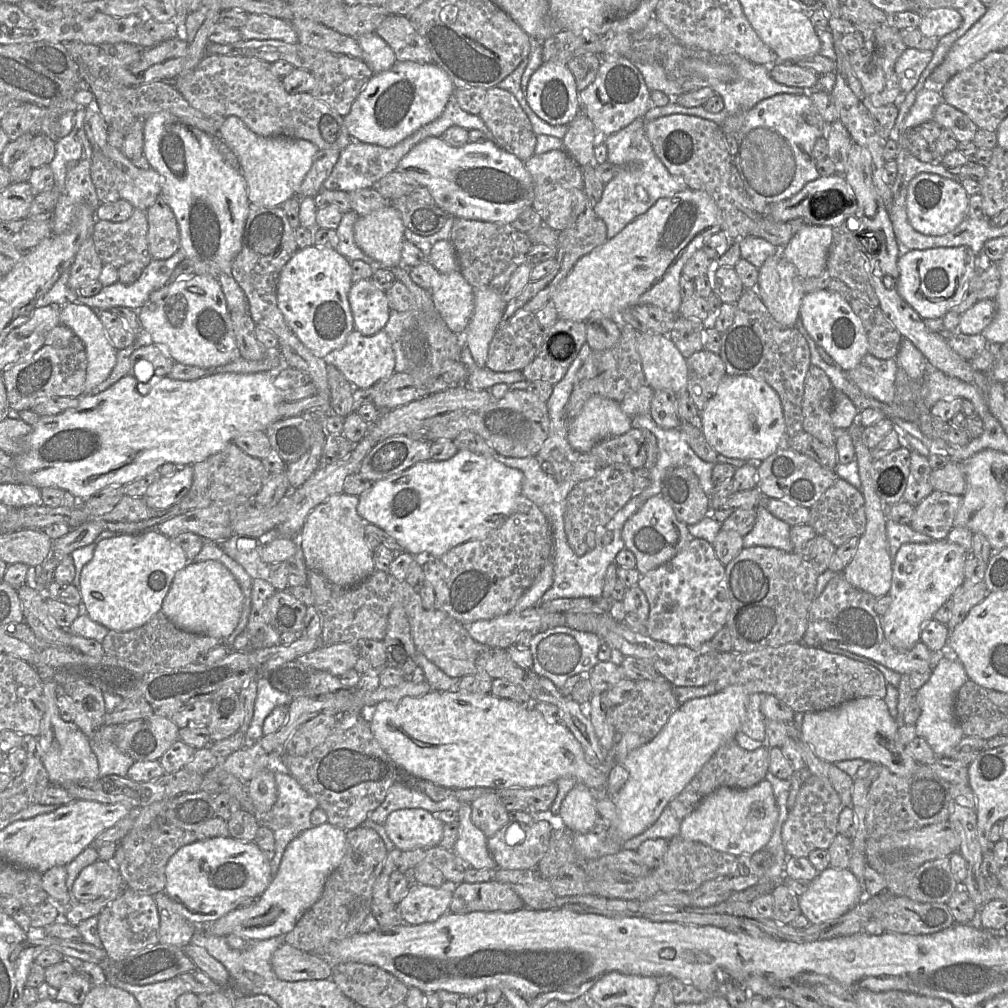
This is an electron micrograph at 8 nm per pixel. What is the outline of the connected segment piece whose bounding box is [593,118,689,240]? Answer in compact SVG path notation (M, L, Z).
M637 118L628 126L608 137L599 137L607 147L607 162L621 169L604 185L601 200L593 206L594 212L605 222L610 240L638 216L644 214L660 198L672 197L688 189L680 178L672 175L655 154L645 133L645 121Z

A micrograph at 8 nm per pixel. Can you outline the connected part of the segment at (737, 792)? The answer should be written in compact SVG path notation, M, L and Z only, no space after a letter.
M767 779L747 789L722 786L704 797L681 821L679 836L737 857L742 854L752 854L766 847L778 813L773 787Z

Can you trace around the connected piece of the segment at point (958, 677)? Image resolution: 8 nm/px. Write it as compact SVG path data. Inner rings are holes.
M950 646L942 648L943 658L932 669L929 680L914 695L921 708L915 723L917 736L924 738L938 757L951 757L951 752L965 736L954 715L954 701L961 686L969 680L966 671Z

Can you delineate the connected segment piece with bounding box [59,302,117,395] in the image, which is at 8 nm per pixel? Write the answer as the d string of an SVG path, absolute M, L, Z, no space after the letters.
M69 303L61 307L60 324L70 328L83 342L87 369L84 383L85 395L105 381L116 364L116 352L98 315L89 306Z

